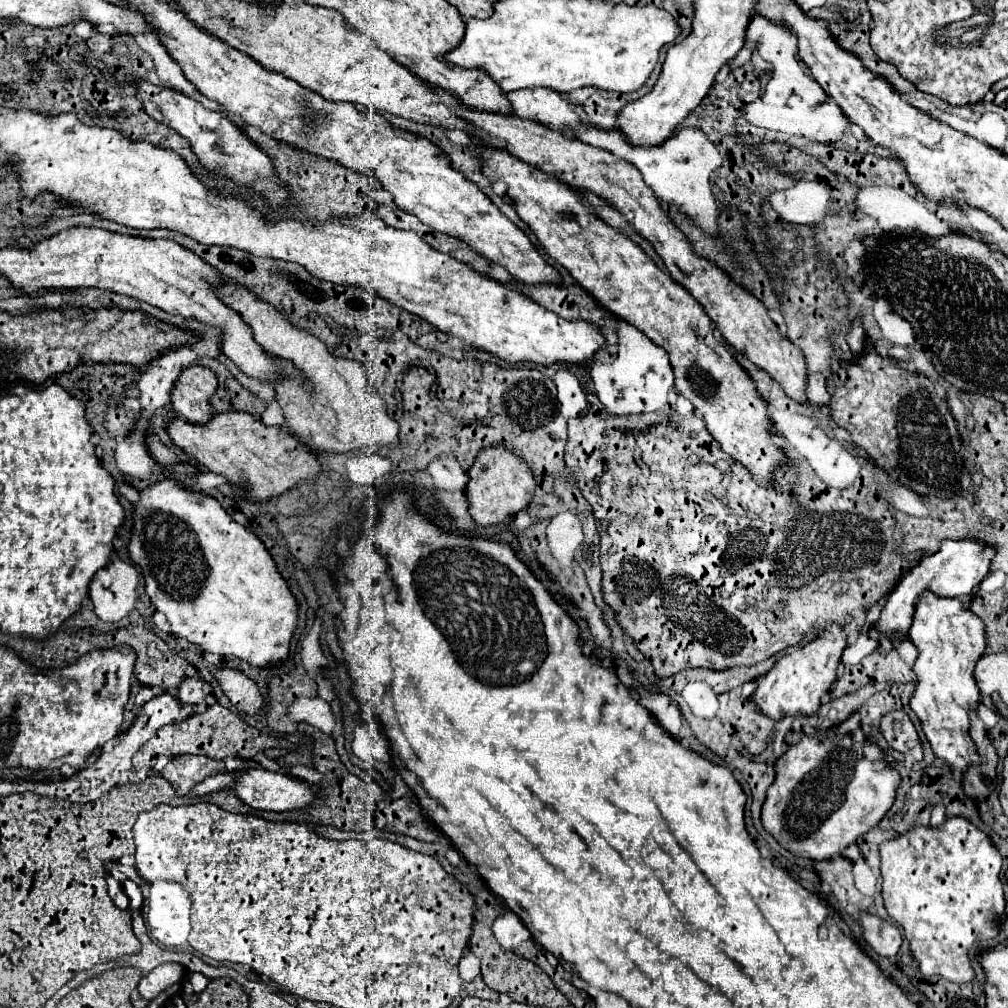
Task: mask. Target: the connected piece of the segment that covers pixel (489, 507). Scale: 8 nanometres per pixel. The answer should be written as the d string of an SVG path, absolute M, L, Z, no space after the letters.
M501 445L481 449L475 463L469 469L469 483L467 483L467 497L469 497L469 513L477 521L477 525L495 525L503 519L519 513L533 501L535 479L531 475L529 465L509 449Z

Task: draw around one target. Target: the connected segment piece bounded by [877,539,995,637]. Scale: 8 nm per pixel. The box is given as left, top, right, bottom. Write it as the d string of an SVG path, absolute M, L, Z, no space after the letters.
M957 539L957 541L943 541L939 551L935 555L927 555L921 559L917 567L913 567L901 583L893 589L885 609L881 611L881 617L877 621L879 627L879 637L889 637L889 631L901 633L901 637L907 637L907 629L911 627L915 603L923 589L933 591L935 595L941 597L955 597L955 599L965 599L969 593L969 599L973 597L973 587L979 585L987 573L991 559L995 557L995 547L977 539Z

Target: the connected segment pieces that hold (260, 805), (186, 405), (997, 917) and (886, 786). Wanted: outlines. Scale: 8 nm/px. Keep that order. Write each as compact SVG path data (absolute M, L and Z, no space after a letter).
M247 765L243 769L239 769L235 773L235 781L231 783L231 789L235 791L235 795L249 807L253 809L265 809L265 811L293 811L293 809L301 809L305 805L313 803L313 789L305 783L299 781L287 773L275 773L275 771L267 771L263 767L257 765Z
M189 365L183 369L183 373L179 373L179 381L175 381L171 405L189 423L203 425L213 415L209 397L213 395L215 387L217 377L209 369L201 365Z
M949 817L937 827L915 825L903 835L883 841L879 845L879 853L883 875L883 903L887 915L903 927L913 955L919 961L921 973L941 975L943 979L955 983L973 981L975 975L967 951L979 941L989 941L997 937L1005 915L1003 885L999 879L1003 859L991 839L965 817Z
M831 731L801 735L797 745L789 745L783 757L775 761L775 781L767 789L767 799L763 803L763 827L771 833L781 847L805 857L805 859L827 859L843 853L843 849L857 841L863 833L875 827L887 809L893 805L901 775L885 759L869 761L863 755L863 743L857 743L851 735L841 735Z

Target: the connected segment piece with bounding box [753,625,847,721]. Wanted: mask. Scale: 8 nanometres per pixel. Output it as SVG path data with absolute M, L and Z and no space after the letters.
M839 625L827 627L819 637L809 641L805 647L781 657L773 669L759 679L759 687L753 695L761 713L771 719L781 719L785 715L813 715L821 705L821 695L829 691L835 681L837 665L841 653L847 647L847 637Z

